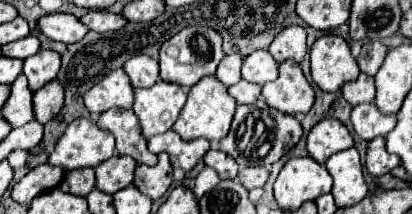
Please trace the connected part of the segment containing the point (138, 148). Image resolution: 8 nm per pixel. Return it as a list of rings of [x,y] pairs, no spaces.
[[[111,108],[99,116],[97,126],[115,136],[119,154],[135,158],[137,164],[147,164],[147,166],[157,164],[157,156],[147,150],[147,142],[141,134],[139,120],[131,110]]]

